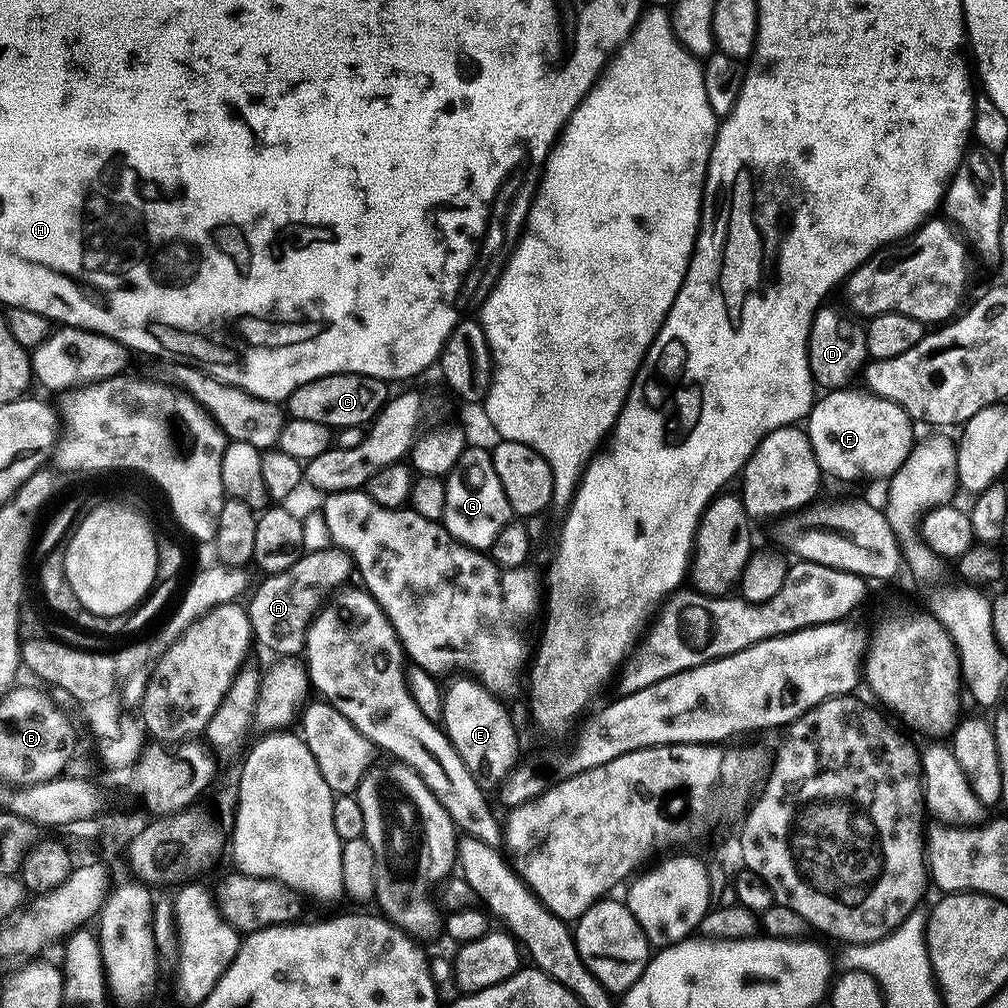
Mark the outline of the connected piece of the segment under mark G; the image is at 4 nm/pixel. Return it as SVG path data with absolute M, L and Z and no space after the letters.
M465 447L454 470L448 473L444 488L445 512L442 523L449 534L467 548L491 549L502 530L513 523L514 513L510 502L506 502L506 490L502 490L502 482L498 482L489 449Z

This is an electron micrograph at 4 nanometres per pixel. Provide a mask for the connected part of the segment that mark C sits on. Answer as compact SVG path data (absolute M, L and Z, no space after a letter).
M353 372L323 376L306 386L300 386L286 401L286 412L291 419L320 423L329 430L360 428L371 425L376 415L390 399L389 385L378 378Z

